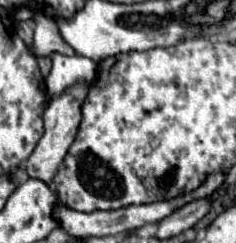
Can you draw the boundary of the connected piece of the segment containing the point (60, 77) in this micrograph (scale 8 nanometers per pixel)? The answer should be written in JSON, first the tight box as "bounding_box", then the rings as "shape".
{"bounding_box":[46,53,98,97],"shape":[[[54,53],[52,55],[52,71],[46,79],[48,95],[54,97],[78,81],[92,83],[92,79],[96,79],[96,75],[98,75],[98,65],[92,63],[92,59],[82,57],[82,55],[66,57],[66,55]]]}

